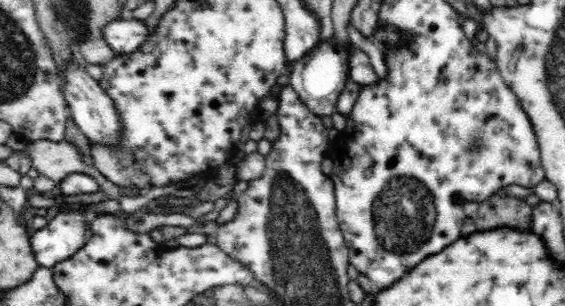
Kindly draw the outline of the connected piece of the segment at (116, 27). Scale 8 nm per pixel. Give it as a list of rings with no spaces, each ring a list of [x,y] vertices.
[[[135,17],[113,20],[101,31],[106,43],[117,54],[131,54],[131,52],[139,51],[153,34],[153,30],[149,30],[145,21]]]

